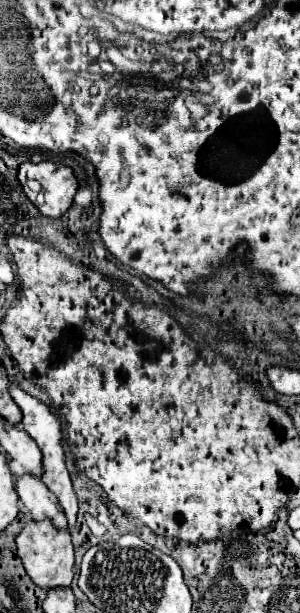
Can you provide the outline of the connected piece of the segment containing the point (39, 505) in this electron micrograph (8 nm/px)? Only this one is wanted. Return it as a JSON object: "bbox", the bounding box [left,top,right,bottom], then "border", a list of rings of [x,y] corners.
{"bbox":[16,473,68,529],"border":[[[24,473],[18,477],[16,491],[20,501],[32,513],[32,519],[50,519],[58,529],[68,529],[64,511],[60,509],[58,499],[50,493],[50,489],[42,483],[42,479],[32,477],[32,473]]]}

